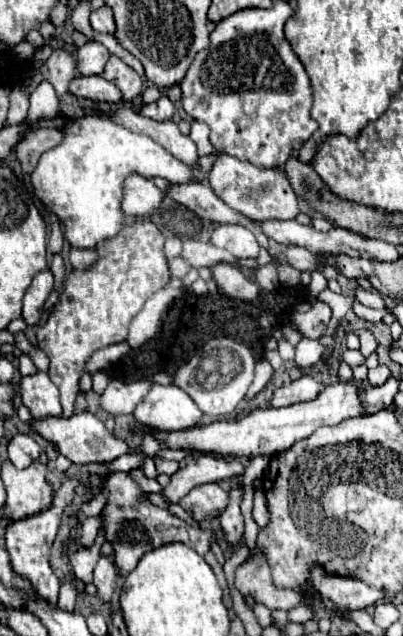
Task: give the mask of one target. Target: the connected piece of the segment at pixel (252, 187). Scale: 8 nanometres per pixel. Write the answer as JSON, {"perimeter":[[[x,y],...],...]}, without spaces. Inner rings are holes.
{"perimeter":[[[218,153],[216,161],[208,173],[210,187],[216,191],[224,203],[232,209],[248,215],[254,221],[268,221],[268,219],[294,219],[298,215],[298,199],[284,175],[276,169],[260,169],[252,163],[240,161],[226,153]]]}

